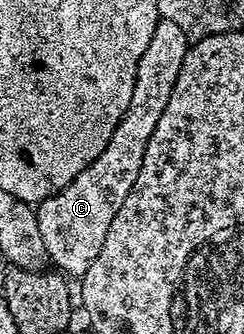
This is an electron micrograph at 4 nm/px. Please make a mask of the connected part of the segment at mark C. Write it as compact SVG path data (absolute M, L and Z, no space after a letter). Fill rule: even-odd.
M162 19L158 22L155 36L151 36L151 44L147 44L147 52L143 52L143 60L139 60L137 65L131 104L113 129L103 152L99 152L90 166L84 166L58 194L45 198L36 207L43 251L57 265L54 267L60 273L83 276L87 268L91 268L95 256L99 256L107 228L111 228L115 212L133 186L147 140L153 126L159 122L159 116L163 114L163 108L171 96L171 88L175 86L175 76L179 76L183 56L189 51L190 45L183 27L169 20Z

